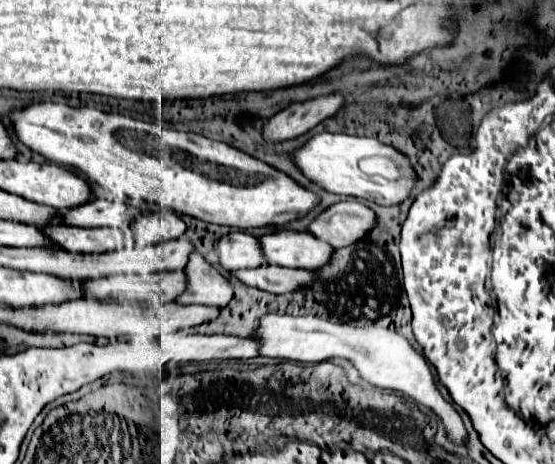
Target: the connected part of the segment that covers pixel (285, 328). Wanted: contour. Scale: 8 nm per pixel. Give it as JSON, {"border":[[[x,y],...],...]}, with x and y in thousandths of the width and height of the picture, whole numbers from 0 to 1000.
{"border":[[[476,677],[465,690],[465,703],[454,728],[468,741],[468,767],[486,772],[515,772],[533,780],[580,780],[595,772],[620,772],[631,776],[649,810],[677,832],[677,836],[703,836],[739,853],[750,871],[775,879],[793,914],[804,927],[804,948],[822,966],[836,966],[843,948],[843,927],[822,888],[822,879],[804,866],[778,815],[771,780],[760,763],[753,763],[732,728],[717,716],[681,707],[681,703],[656,703],[634,707],[620,698],[598,698],[573,681],[519,681],[519,677]]]}

